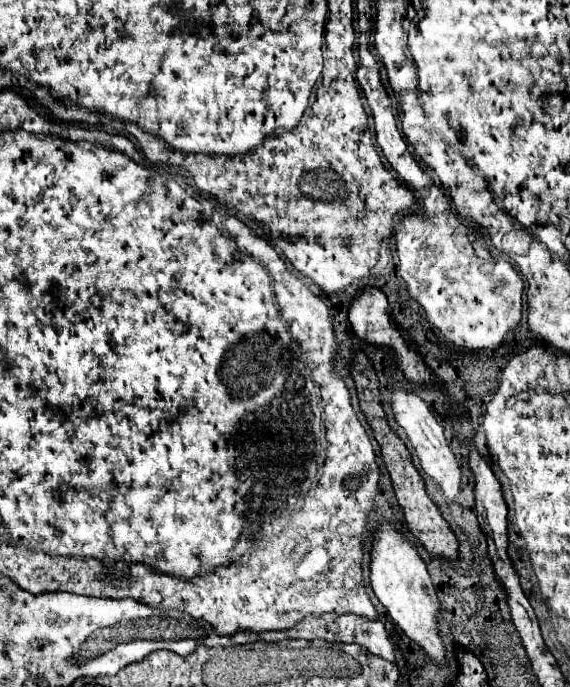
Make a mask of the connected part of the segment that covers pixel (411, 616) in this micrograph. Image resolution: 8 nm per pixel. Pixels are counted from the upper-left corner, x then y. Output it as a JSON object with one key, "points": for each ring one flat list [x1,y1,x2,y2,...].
{"points":[[383,525,373,535,373,551,371,551,371,587,377,599,385,605,391,619,405,631,405,635,421,645,425,655,439,665,447,663,447,649,439,635,439,599,433,587,433,581,427,573,423,559,411,541,405,539,393,525]]}

